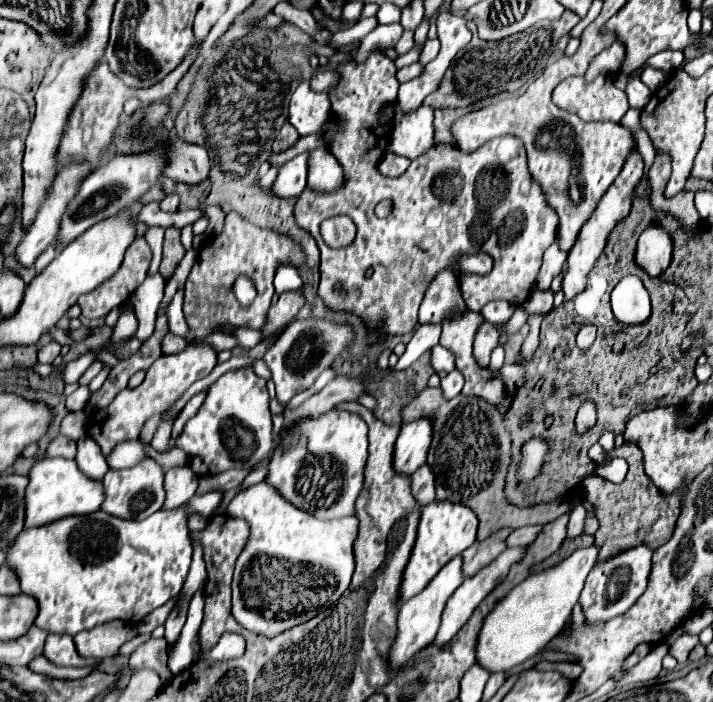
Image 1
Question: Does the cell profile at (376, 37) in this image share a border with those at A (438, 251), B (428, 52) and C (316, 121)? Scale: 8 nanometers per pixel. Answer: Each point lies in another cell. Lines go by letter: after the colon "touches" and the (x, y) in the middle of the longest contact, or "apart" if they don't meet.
A: touches (362, 60)
B: apart
C: apart

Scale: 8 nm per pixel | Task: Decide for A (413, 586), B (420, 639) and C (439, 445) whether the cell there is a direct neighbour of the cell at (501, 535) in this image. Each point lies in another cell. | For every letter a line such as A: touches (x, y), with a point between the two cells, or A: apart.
A: touches (467, 547)
B: touches (462, 566)
C: touches (495, 531)

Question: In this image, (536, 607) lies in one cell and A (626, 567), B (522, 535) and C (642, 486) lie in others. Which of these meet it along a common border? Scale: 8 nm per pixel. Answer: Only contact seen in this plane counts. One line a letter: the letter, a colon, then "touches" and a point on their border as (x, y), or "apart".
A: touches (585, 581)
B: apart
C: touches (599, 550)

